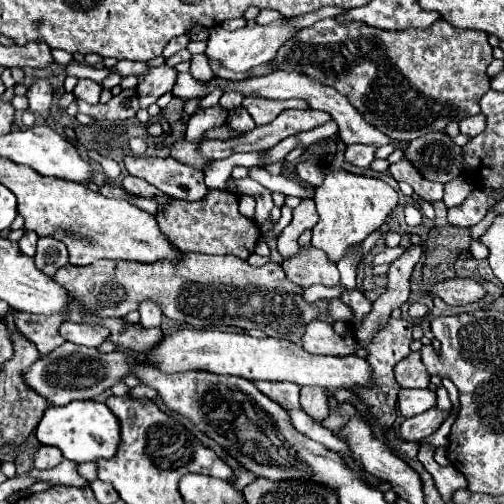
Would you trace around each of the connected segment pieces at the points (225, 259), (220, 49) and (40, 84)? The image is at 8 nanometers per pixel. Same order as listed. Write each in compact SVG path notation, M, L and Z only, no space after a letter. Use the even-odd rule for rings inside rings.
M185 253L179 265L171 265L169 261L147 265L101 259L85 267L65 265L53 279L101 317L125 317L129 311L135 311L141 301L151 299L163 309L163 315L189 323L195 329L209 325L259 329L267 337L291 343L301 343L305 327L319 319L319 309L303 301L303 289L287 279L281 263L269 261L263 267L251 267L235 255Z
M279 19L273 21L269 25L245 25L237 31L225 31L223 27L213 27L209 31L209 41L207 41L207 55L211 59L221 61L223 67L235 71L235 73L245 73L265 61L271 61L273 55L281 49L281 45L287 43L287 39L291 39L299 29L293 27L291 19Z
M37 79L29 91L27 91L27 99L29 99L29 111L33 113L41 113L49 123L51 121L51 101L53 101L53 89L49 85L47 79Z

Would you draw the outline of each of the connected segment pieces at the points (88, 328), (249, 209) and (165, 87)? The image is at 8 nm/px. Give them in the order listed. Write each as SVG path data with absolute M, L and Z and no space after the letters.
M65 321L61 325L59 333L67 341L77 343L77 345L85 345L85 347L99 347L109 337L107 327L97 327L97 325L89 325L89 323L73 323L73 321Z
M241 195L239 197L239 211L241 211L241 215L253 219L253 215L255 215L255 199L249 197L249 195Z
M163 63L159 67L149 67L149 75L141 77L139 87L137 87L139 89L141 109L147 109L161 95L171 93L175 79L177 79L177 69L169 67L167 63Z

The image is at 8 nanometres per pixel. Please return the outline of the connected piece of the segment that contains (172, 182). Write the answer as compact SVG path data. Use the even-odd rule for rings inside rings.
M127 157L125 169L131 175L149 181L151 185L155 185L157 189L161 189L163 193L175 199L197 201L207 195L203 185L203 173L175 161L173 157L167 157L167 159Z

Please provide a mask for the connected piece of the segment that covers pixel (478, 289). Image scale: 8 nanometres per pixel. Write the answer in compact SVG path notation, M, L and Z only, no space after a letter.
M447 279L443 283L437 283L437 295L447 305L469 305L477 299L483 299L487 295L483 283L475 279Z

